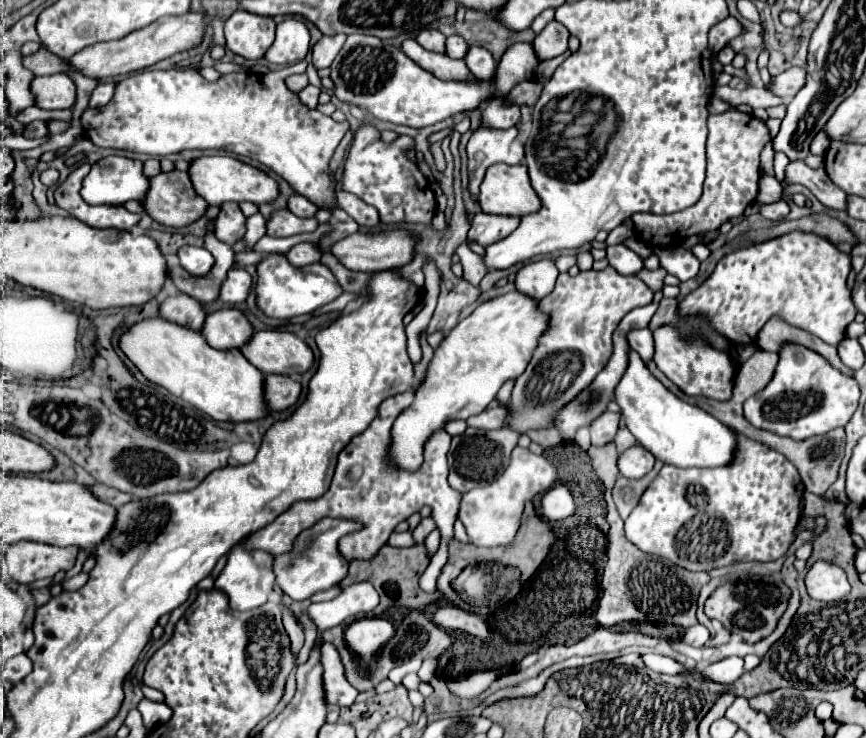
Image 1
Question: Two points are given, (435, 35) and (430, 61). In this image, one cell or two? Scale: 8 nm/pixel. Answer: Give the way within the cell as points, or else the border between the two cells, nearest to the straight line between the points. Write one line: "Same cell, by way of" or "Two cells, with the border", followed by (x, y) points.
Two cells, with the border (415, 38), (416, 41), (423, 48), (426, 48), (431, 52), (436, 52), (439, 54), (446, 53)

